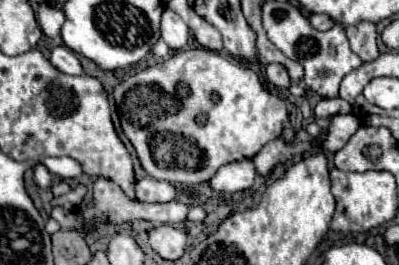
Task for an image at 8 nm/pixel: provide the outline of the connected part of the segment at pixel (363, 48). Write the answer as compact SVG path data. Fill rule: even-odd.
M362 21L358 25L346 27L346 35L350 41L352 51L362 59L362 61L374 61L378 57L378 47L376 47L376 25L370 21Z

